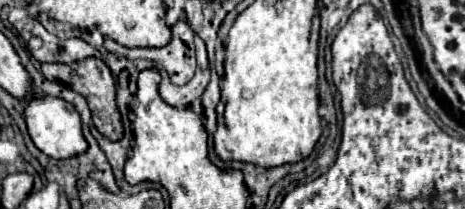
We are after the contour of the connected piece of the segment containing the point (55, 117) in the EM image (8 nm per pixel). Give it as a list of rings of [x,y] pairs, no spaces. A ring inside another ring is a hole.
[[[36,96],[28,100],[26,110],[24,110],[28,134],[32,142],[36,144],[38,150],[48,154],[50,158],[70,158],[74,154],[80,154],[86,150],[86,140],[82,136],[82,124],[80,124],[80,114],[76,108],[62,100],[62,98],[52,98],[52,96]]]

